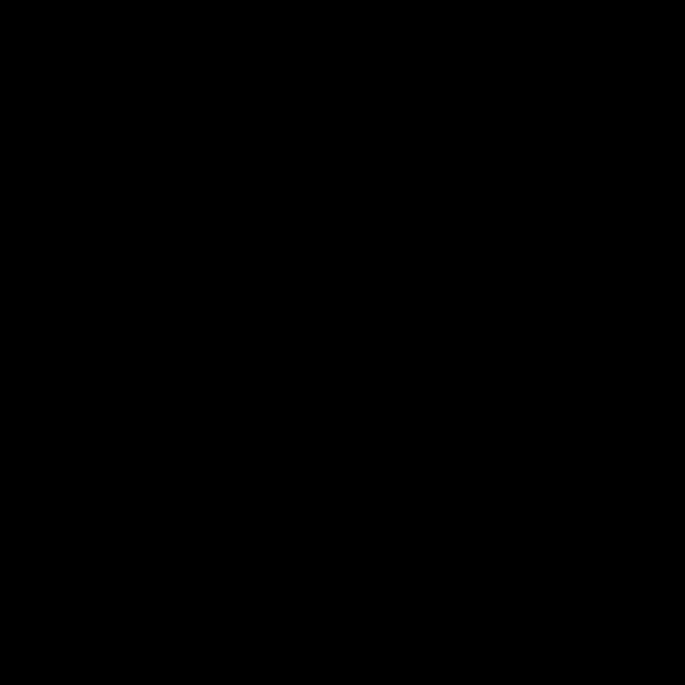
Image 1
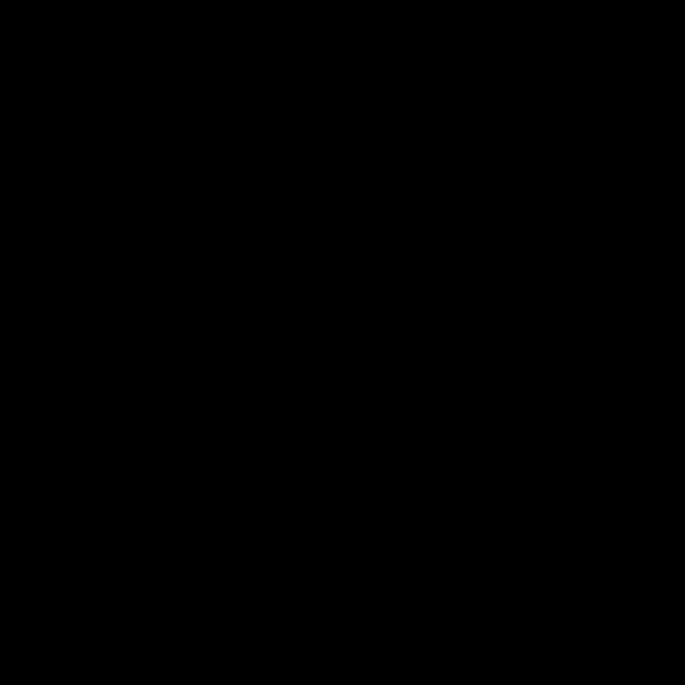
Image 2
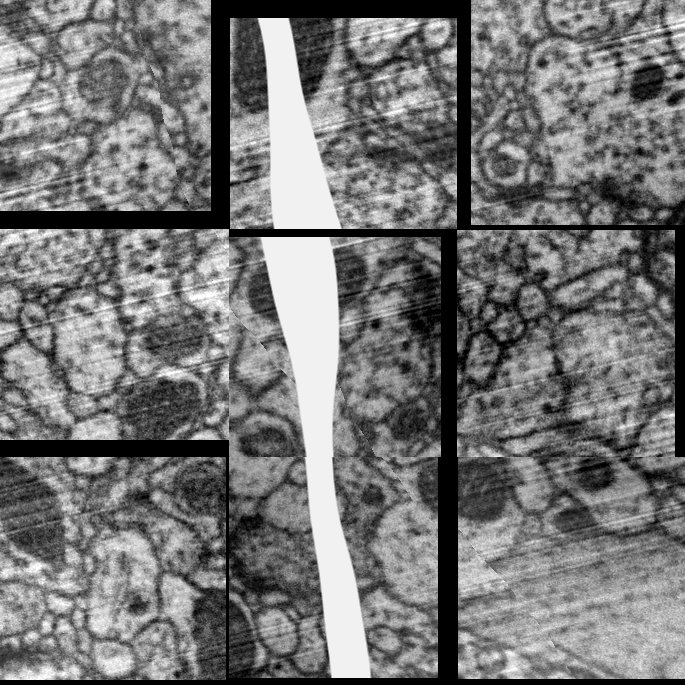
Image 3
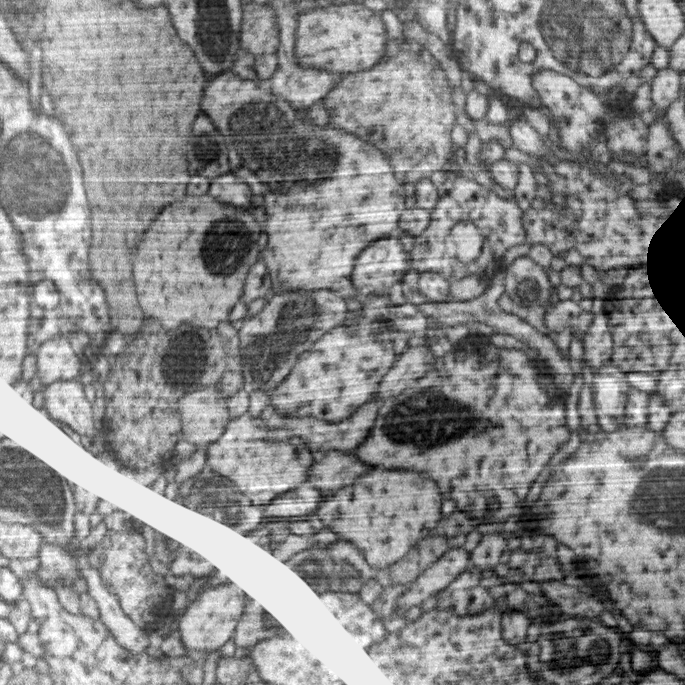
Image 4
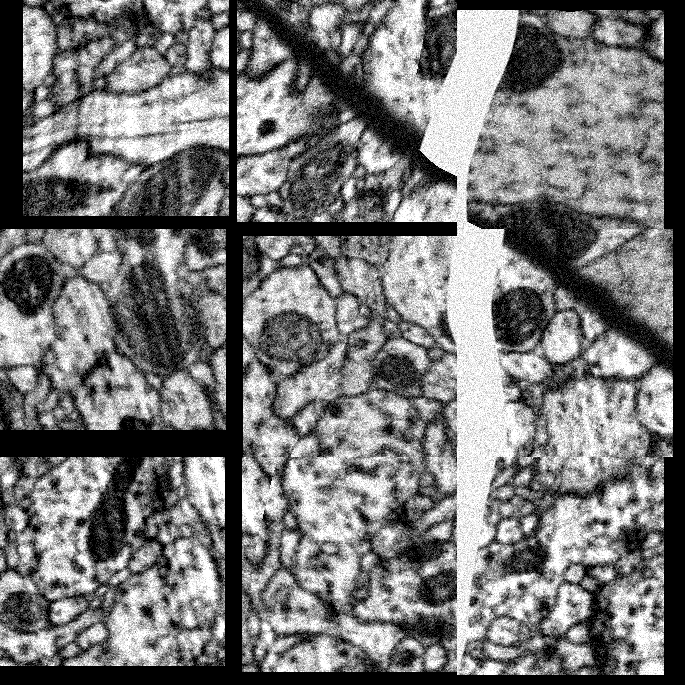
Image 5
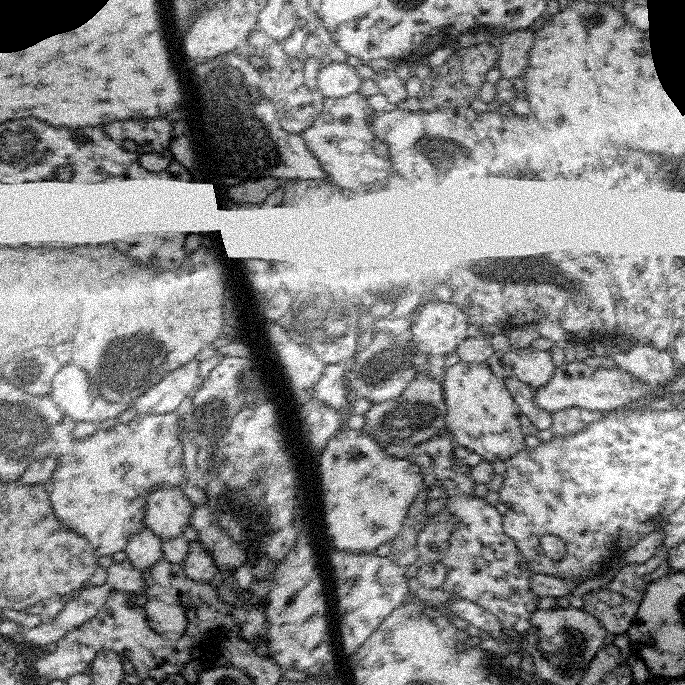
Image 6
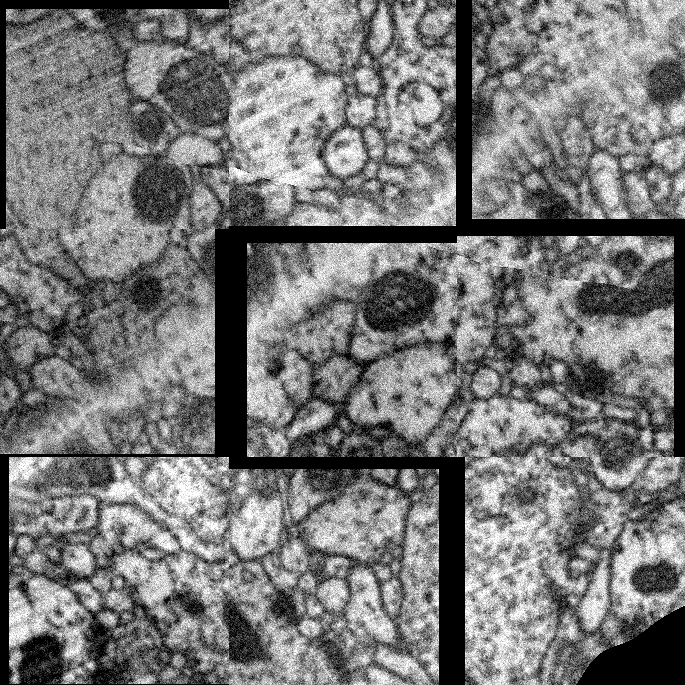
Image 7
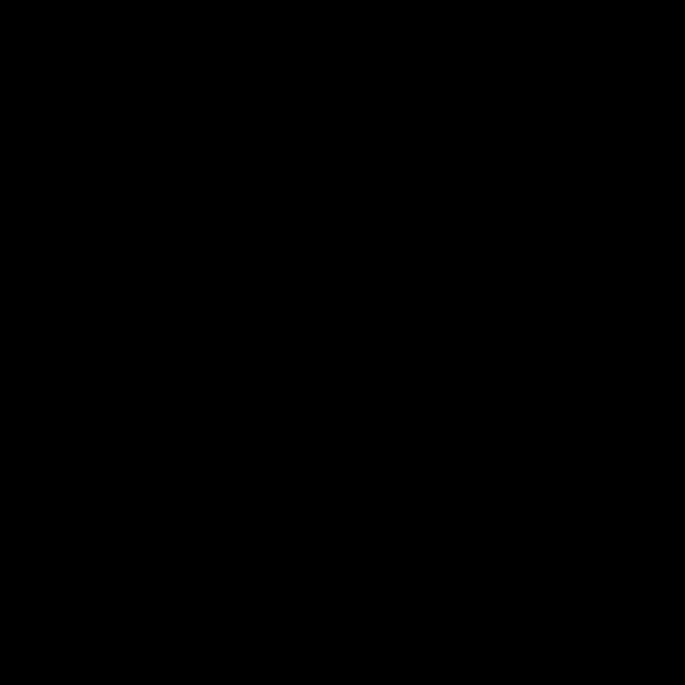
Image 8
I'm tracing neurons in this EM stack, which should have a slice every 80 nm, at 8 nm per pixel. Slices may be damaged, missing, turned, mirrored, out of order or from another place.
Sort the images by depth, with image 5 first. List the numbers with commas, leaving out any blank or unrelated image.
5, 3, 6, 7, 4

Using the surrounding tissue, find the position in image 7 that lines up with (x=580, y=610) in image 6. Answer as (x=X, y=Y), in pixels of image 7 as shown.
(x=596, y=483)

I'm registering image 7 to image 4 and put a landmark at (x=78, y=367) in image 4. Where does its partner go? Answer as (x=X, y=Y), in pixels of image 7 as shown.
(x=51, y=346)

